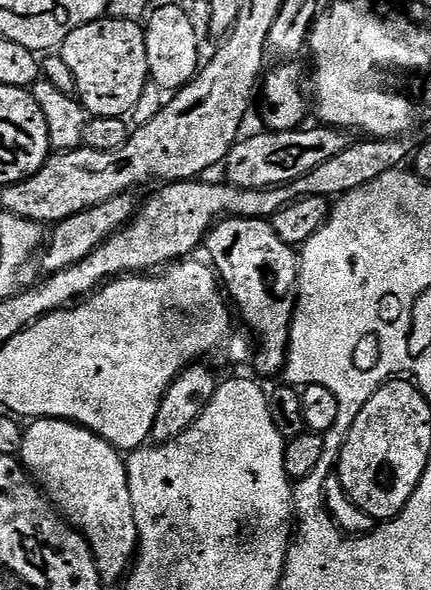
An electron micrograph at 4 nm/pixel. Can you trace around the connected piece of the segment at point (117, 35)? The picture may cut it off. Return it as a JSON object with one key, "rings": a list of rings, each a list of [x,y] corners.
{"rings":[[[101,18],[92,24],[84,24],[64,39],[58,55],[70,66],[74,74],[76,96],[89,117],[127,117],[149,87],[148,55],[144,28],[134,21]]]}

